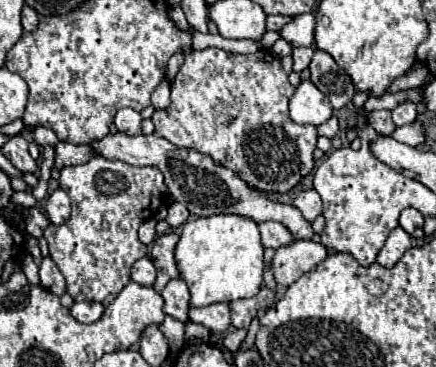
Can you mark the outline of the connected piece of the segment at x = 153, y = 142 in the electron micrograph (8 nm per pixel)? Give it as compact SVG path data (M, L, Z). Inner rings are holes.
M116 133L116 135L106 135L104 139L94 141L90 145L94 147L96 153L100 153L106 159L120 159L134 167L144 167L144 165L158 167L164 173L164 183L168 187L168 193L178 203L184 203L184 207L188 207L192 215L212 217L212 215L234 213L234 215L248 217L256 223L278 221L294 235L294 239L314 237L312 223L308 223L300 215L300 211L296 211L294 205L270 201L262 191L248 187L248 183L244 183L234 171L228 171L228 167L220 167L220 163L216 163L210 155L204 155L192 149L180 149L172 145L168 139L162 139L156 135L132 135L130 137L124 133Z

